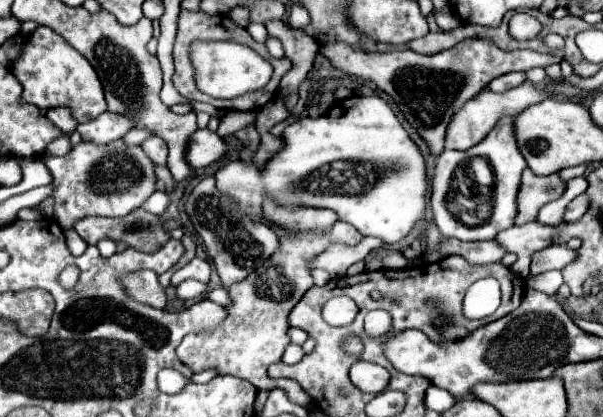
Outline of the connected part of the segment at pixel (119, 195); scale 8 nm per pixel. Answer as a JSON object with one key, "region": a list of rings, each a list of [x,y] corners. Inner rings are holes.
{"region":[[[123,139],[111,141],[109,145],[93,145],[93,141],[81,141],[63,157],[43,157],[53,181],[55,219],[67,229],[75,221],[89,215],[103,217],[125,217],[139,209],[155,193],[155,163],[147,157],[141,145],[125,145]],[[63,205],[63,207],[61,207]]]}

